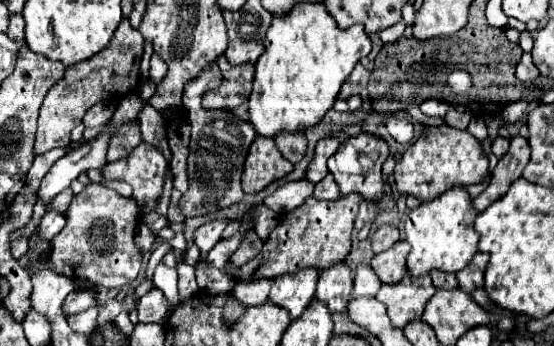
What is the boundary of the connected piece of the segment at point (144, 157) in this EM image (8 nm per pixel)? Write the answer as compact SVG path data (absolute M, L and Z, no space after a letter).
M141 143L129 157L107 163L101 171L103 179L121 179L129 183L133 187L133 199L143 213L155 211L167 175L167 159L157 147Z

